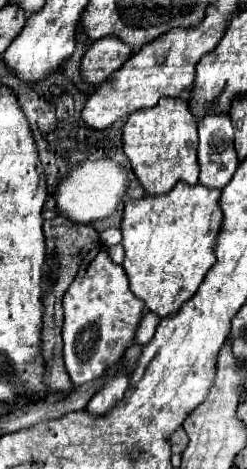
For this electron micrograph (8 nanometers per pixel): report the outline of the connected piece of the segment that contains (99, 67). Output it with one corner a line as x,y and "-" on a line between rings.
118,37
98,39
90,45
86,55
82,57
82,77
84,81
98,85
106,81
112,73
120,69
132,55
130,45
120,41

